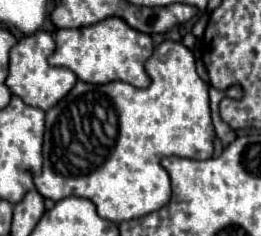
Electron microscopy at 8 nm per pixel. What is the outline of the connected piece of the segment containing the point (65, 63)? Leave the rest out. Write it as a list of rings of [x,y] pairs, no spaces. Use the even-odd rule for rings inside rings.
[[[105,18],[93,26],[57,30],[55,42],[57,48],[49,56],[49,64],[73,70],[83,82],[107,84],[113,80],[123,80],[135,88],[149,86],[149,76],[145,74],[143,64],[153,54],[153,40],[149,34],[131,28],[123,18]]]

